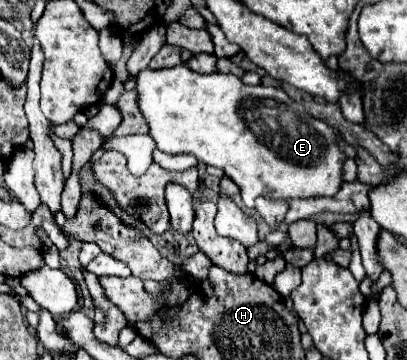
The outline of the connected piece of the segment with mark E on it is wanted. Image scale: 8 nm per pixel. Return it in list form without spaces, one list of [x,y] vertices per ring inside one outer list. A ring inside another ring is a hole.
[[[180,64],[180,66],[172,66],[172,68],[164,68],[164,70],[142,70],[136,76],[136,92],[138,92],[138,108],[142,112],[142,116],[148,122],[148,134],[152,136],[152,140],[156,142],[156,148],[166,152],[166,154],[192,154],[196,156],[198,162],[204,164],[212,164],[224,170],[224,174],[234,180],[240,188],[240,196],[244,200],[244,204],[248,208],[254,208],[254,200],[258,196],[268,196],[268,198],[276,198],[276,200],[290,200],[290,198],[316,198],[316,196],[334,196],[340,188],[342,182],[342,162],[344,162],[344,154],[338,150],[336,140],[338,140],[338,132],[334,128],[330,128],[326,122],[316,120],[314,116],[306,114],[304,106],[294,102],[290,104],[290,96],[282,90],[282,88],[270,88],[270,86],[248,86],[244,84],[238,76],[234,74],[198,74],[192,72],[188,66]]]

